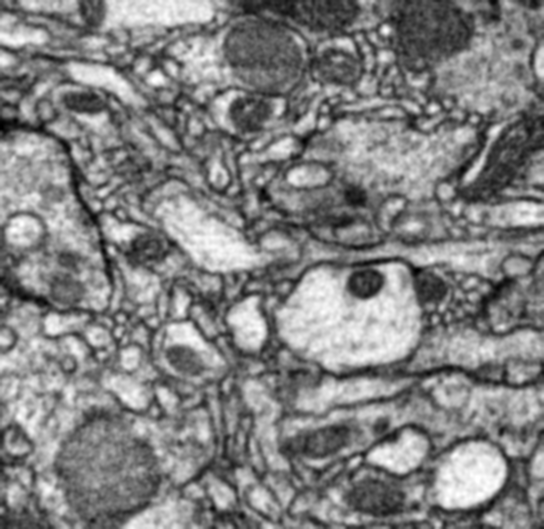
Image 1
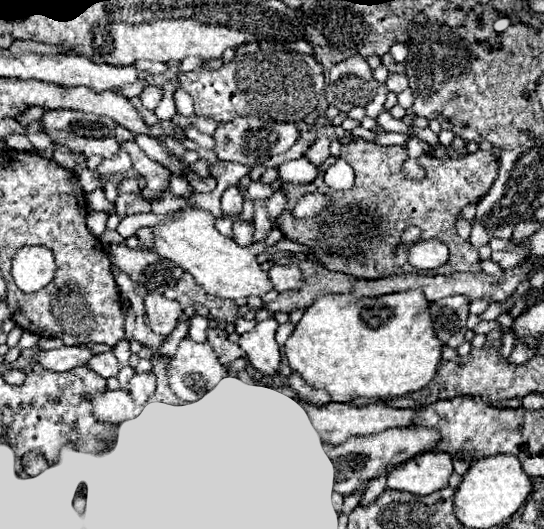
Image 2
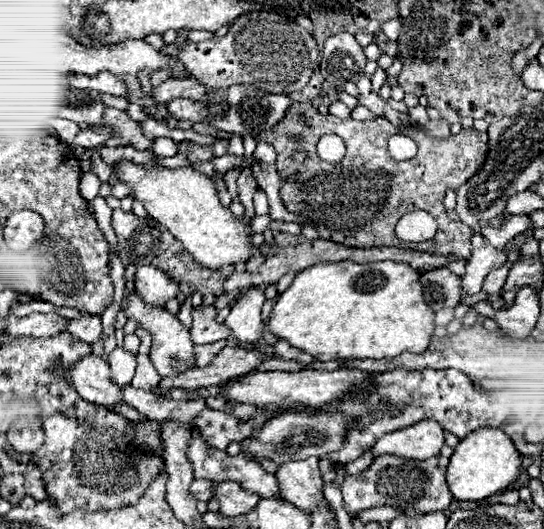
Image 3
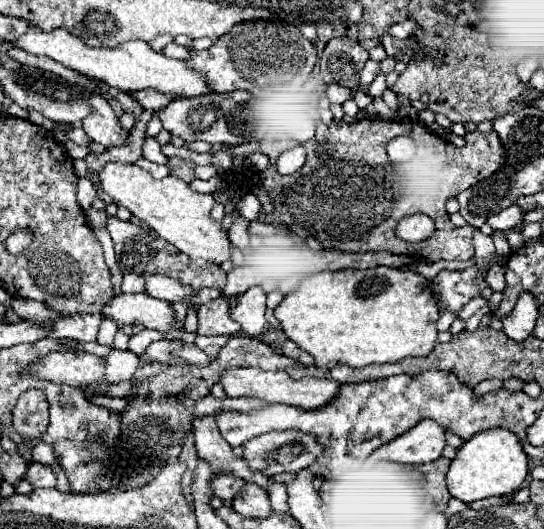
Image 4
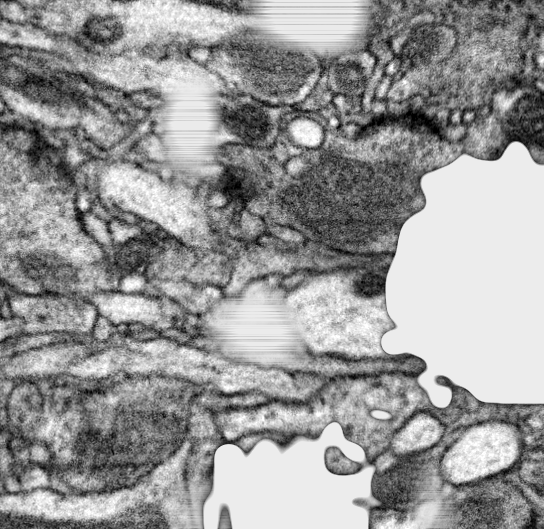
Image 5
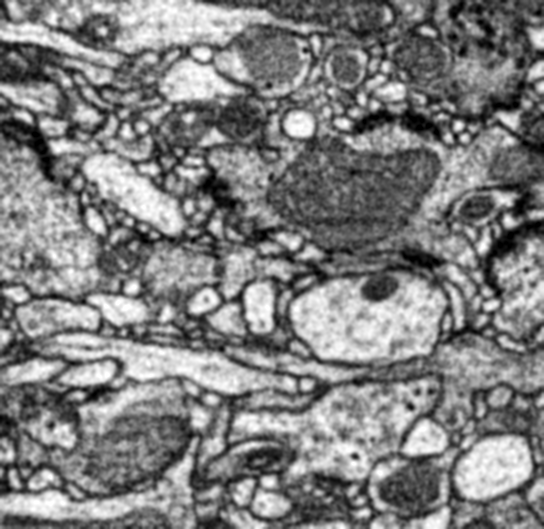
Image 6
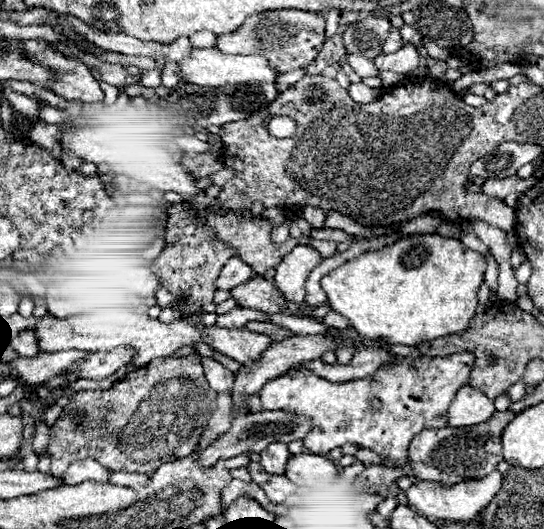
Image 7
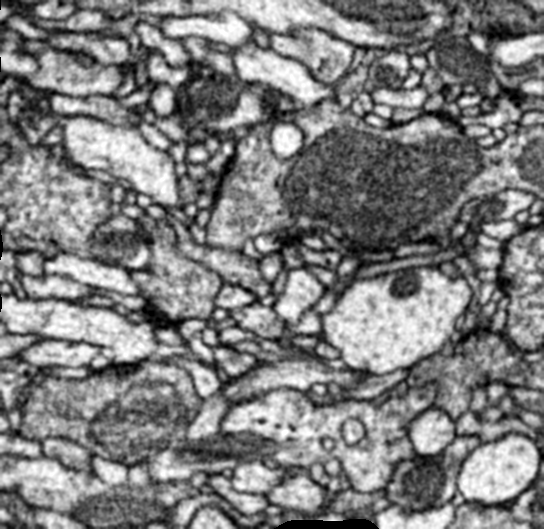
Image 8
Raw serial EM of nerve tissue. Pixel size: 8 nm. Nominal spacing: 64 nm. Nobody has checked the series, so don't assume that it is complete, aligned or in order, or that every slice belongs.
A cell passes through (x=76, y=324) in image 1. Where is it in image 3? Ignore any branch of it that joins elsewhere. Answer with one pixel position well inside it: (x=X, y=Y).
(x=34, y=325)

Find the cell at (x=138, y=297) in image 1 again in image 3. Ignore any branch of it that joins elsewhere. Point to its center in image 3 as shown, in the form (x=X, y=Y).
(x=157, y=288)

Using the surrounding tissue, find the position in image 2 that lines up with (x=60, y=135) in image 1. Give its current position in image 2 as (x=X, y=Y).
(x=69, y=165)

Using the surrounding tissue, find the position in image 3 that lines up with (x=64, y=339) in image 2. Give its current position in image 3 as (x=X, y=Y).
(x=54, y=302)

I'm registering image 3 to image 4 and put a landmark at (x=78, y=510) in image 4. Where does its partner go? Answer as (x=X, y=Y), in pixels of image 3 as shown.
(x=73, y=521)

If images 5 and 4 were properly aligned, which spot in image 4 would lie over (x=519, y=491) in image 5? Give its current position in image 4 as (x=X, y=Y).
(x=530, y=513)

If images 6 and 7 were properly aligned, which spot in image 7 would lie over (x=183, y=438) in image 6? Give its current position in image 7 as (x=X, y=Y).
(x=210, y=407)

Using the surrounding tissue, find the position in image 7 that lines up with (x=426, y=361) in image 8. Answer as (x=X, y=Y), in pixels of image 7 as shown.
(x=450, y=337)

